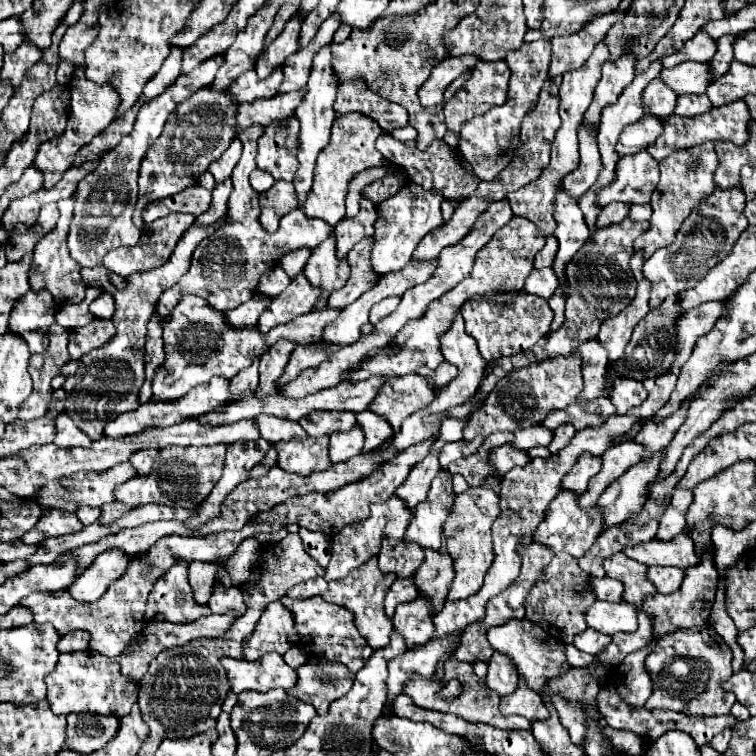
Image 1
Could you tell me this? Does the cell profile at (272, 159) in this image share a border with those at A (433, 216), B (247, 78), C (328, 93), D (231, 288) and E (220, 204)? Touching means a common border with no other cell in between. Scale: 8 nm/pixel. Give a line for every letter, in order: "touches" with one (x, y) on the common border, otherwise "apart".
A: apart
B: apart
C: touches (298, 146)
D: touches (256, 149)
E: apart

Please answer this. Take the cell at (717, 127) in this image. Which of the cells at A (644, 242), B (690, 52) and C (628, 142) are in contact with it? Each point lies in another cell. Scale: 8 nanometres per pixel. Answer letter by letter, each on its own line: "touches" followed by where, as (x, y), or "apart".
A: touches (685, 149)
B: apart
C: touches (657, 137)

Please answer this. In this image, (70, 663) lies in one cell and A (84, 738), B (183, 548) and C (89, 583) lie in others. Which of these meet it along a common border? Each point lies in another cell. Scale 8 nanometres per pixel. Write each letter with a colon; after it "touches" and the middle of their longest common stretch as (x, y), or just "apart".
A: touches (94, 713)
B: touches (102, 654)
C: apart

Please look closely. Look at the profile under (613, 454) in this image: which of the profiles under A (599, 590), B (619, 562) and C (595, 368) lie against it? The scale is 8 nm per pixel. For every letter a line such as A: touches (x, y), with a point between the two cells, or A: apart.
A: apart
B: apart
C: apart

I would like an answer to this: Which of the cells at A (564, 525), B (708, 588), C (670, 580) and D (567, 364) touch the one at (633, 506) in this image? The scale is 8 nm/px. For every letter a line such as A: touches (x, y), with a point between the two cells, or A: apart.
A: touches (602, 515)
B: apart
C: apart
D: apart

